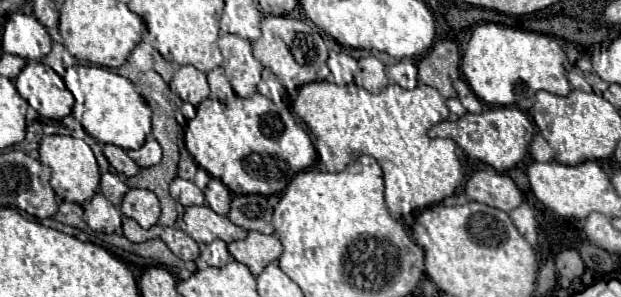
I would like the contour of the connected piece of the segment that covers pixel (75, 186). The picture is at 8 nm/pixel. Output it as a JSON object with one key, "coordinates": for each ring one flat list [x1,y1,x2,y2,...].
{"coordinates":[[48,135,42,139,38,153,40,161,52,169,50,185,60,199,82,205,96,193,100,185,100,169,92,149,82,139,74,139,68,135]]}

